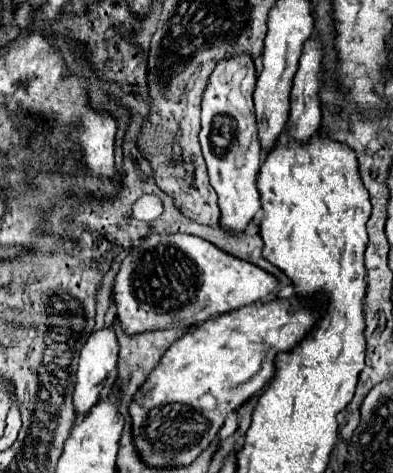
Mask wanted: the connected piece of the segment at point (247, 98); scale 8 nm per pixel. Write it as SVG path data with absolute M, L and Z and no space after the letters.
M233 54L217 62L209 76L201 102L201 132L199 142L207 162L211 186L219 194L219 208L223 228L241 232L255 218L259 204L259 190L255 176L263 162L261 142L257 132L257 116L253 108L253 92L257 84L257 68L249 54Z

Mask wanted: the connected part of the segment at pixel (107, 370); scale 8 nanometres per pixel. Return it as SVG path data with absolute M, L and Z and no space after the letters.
M113 326L95 330L87 338L81 350L75 384L75 410L79 416L83 416L89 406L99 400L99 394L107 386L109 376L113 376L117 366L117 348L119 342Z

